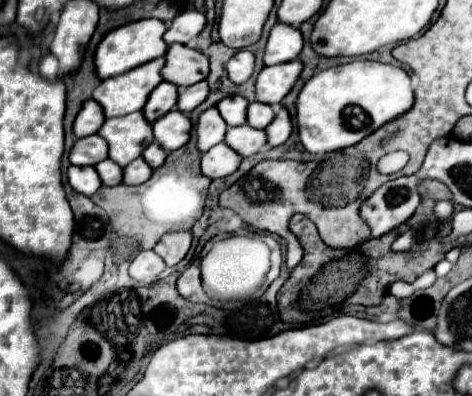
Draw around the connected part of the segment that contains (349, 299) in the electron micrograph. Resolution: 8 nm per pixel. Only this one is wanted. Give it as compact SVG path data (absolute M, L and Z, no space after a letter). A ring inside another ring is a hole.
M294 214L290 230L296 234L304 248L302 262L290 272L290 278L282 286L278 296L280 320L296 326L324 324L338 314L342 304L378 306L392 282L414 282L420 274L432 270L454 244L418 246L412 252L392 252L392 242L400 236L400 230L392 230L380 238L370 238L352 250L332 250L320 238L318 230L304 214Z

